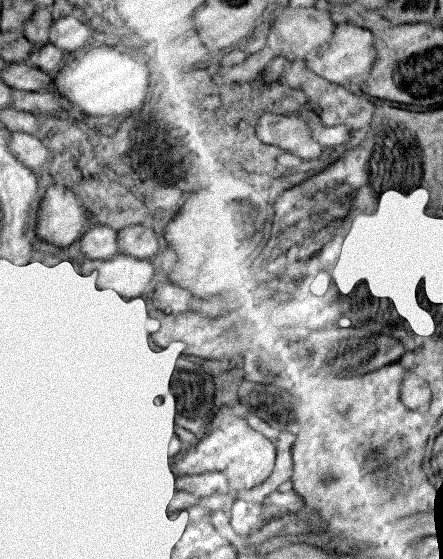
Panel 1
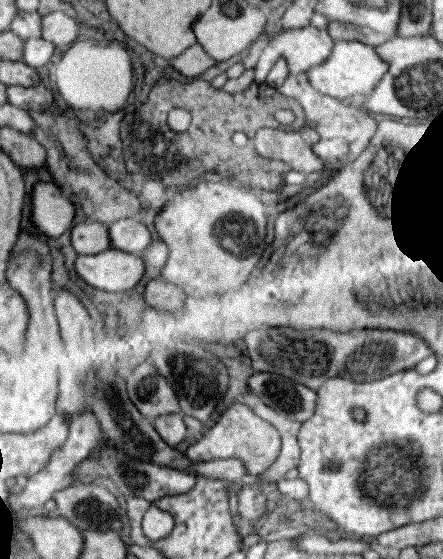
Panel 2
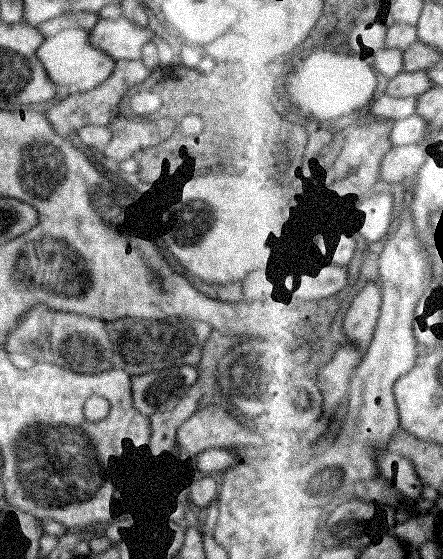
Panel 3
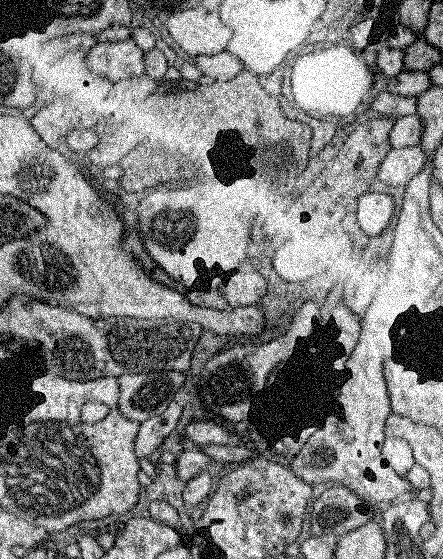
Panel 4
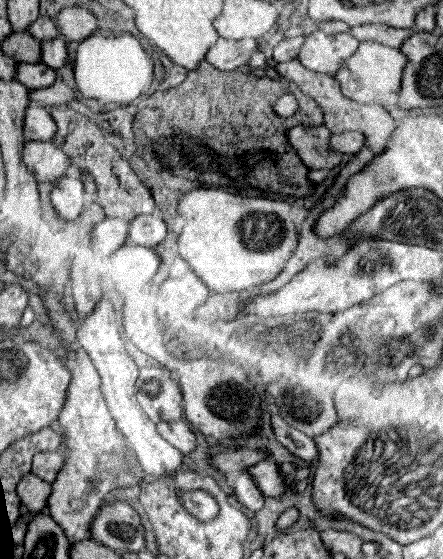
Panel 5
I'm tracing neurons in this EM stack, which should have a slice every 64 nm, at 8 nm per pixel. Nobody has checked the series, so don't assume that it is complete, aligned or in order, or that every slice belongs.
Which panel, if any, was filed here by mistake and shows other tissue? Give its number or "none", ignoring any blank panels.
none

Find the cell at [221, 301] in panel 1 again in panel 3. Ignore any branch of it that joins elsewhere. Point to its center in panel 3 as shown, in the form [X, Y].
[230, 293]

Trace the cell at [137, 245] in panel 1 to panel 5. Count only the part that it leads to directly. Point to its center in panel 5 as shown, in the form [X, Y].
[148, 231]

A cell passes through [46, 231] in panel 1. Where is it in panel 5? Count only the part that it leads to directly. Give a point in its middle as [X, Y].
[68, 196]

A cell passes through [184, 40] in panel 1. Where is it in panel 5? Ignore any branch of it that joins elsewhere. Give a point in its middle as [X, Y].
[229, 55]

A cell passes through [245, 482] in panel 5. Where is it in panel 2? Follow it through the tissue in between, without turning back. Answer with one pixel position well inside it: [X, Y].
[252, 505]

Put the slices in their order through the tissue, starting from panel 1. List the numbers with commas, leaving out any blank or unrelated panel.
1, 2, 3, 4, 5

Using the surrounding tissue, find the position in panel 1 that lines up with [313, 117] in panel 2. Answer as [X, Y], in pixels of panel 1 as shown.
[318, 104]

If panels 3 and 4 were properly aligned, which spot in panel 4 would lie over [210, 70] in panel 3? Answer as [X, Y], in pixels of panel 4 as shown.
[217, 88]

